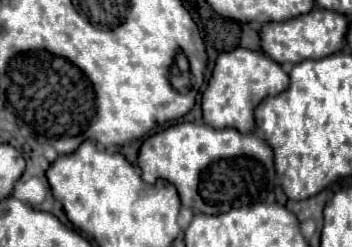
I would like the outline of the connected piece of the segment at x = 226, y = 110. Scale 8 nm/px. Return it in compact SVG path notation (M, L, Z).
M234 48L230 52L222 52L216 58L212 76L202 94L202 118L212 128L236 128L238 132L254 130L254 108L264 100L264 96L276 96L288 88L288 74L268 58L264 52Z

